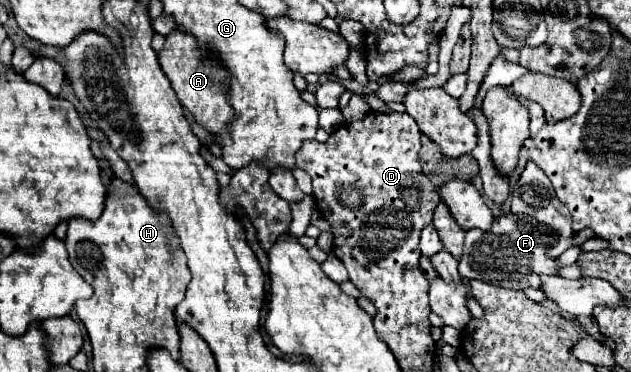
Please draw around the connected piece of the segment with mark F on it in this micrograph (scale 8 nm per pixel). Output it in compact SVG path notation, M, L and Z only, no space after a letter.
M511 211L495 217L493 225L489 231L481 231L481 229L469 229L465 233L465 253L459 261L459 273L463 279L481 279L487 281L491 285L499 285L499 287L507 287L507 289L515 289L515 291L525 291L527 287L539 289L541 287L541 275L557 275L561 265L557 263L557 259L549 257L549 247L557 243L557 233L545 225L533 223L533 221L525 221L525 217L521 215L513 215Z

